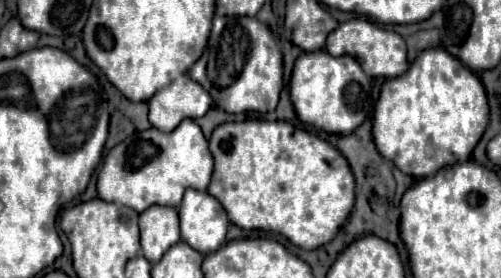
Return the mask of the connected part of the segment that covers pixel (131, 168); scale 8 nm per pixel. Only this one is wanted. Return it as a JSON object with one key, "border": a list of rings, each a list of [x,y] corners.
{"border":[[[183,119],[183,123],[179,123],[179,127],[171,133],[155,129],[137,131],[135,135],[115,145],[99,169],[97,191],[103,201],[121,203],[141,213],[151,205],[179,207],[185,189],[207,189],[211,173],[213,155],[209,151],[207,139],[203,137],[203,131],[193,119]]]}

